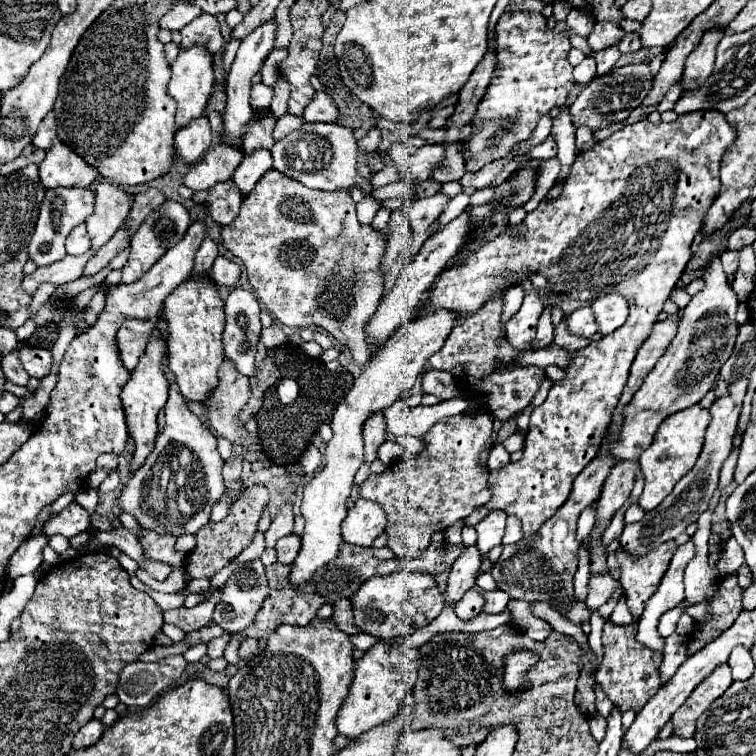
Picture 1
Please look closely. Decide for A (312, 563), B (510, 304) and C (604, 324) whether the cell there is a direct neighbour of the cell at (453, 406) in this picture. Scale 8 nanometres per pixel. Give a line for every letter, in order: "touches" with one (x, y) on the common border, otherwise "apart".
A: touches (391, 404)
B: apart
C: apart

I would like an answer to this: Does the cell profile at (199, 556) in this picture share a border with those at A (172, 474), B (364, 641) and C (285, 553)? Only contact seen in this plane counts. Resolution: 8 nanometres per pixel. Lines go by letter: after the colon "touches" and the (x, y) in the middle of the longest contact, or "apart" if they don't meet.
A: touches (201, 527)
B: apart
C: apart

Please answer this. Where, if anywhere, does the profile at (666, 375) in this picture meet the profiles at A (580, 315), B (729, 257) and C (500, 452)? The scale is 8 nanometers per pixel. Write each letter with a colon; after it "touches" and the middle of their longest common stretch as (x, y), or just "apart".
A: apart
B: touches (722, 266)
C: apart

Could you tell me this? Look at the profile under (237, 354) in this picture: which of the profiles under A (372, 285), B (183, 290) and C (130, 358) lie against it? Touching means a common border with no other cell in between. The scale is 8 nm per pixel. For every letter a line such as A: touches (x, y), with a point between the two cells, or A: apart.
A: touches (255, 297)
B: touches (223, 330)
C: apart

